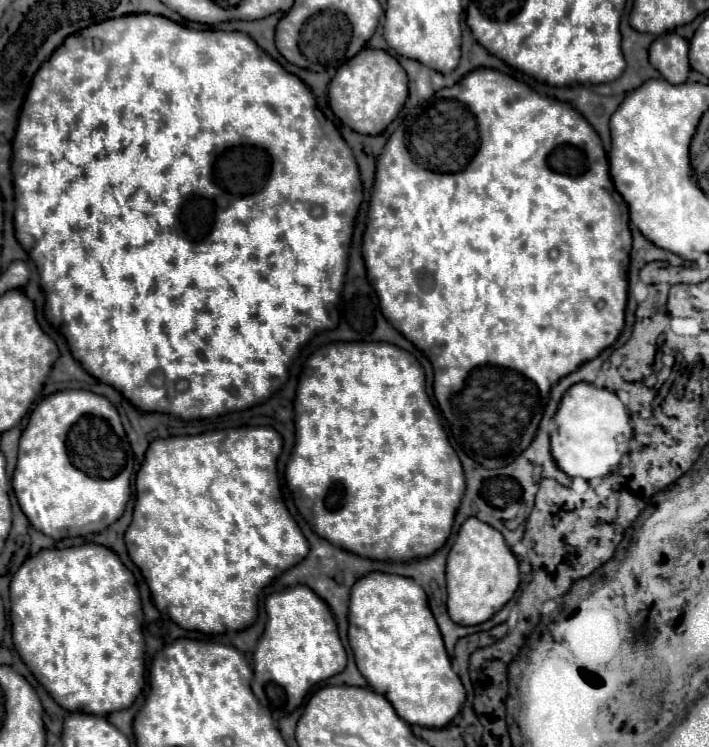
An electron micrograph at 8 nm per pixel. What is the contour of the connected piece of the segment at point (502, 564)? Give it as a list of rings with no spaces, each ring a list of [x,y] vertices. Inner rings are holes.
[[[476,517],[462,523],[456,543],[448,555],[446,567],[448,581],[448,613],[458,625],[480,625],[498,613],[514,595],[520,583],[518,559],[506,545],[500,531],[488,527]]]

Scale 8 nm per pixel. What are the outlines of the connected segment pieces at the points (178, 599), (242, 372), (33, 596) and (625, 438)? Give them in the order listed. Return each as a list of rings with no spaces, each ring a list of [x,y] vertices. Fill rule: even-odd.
[[[267,426],[229,428],[199,435],[156,439],[150,443],[150,447],[146,451],[146,459],[136,475],[136,507],[134,507],[134,519],[132,519],[134,523],[126,531],[126,547],[128,547],[130,559],[142,569],[158,611],[166,613],[182,629],[202,631],[202,633],[226,633],[226,631],[246,629],[248,625],[254,623],[254,619],[258,615],[258,607],[256,607],[258,593],[274,577],[278,577],[280,571],[284,573],[286,569],[298,565],[308,555],[308,541],[282,501],[278,475],[276,475],[276,461],[278,461],[280,451],[282,451],[282,437],[272,427]]]
[[[148,13],[108,19],[108,21],[90,25],[90,27],[82,29],[80,33],[70,35],[52,53],[52,57],[46,63],[42,63],[40,71],[34,75],[32,87],[28,91],[28,97],[26,97],[22,113],[20,113],[16,137],[14,137],[12,173],[14,173],[14,193],[16,193],[16,211],[14,211],[16,237],[38,267],[40,287],[42,287],[42,293],[46,299],[46,307],[44,307],[46,317],[66,337],[74,359],[80,361],[80,365],[92,377],[118,389],[140,413],[170,413],[182,421],[192,421],[192,419],[206,419],[206,417],[216,417],[216,415],[224,415],[230,411],[248,409],[250,405],[270,397],[274,391],[278,391],[286,383],[288,365],[302,343],[306,343],[316,331],[320,331],[324,327],[332,327],[332,323],[336,323],[336,311],[332,311],[332,307],[336,307],[336,301],[340,297],[340,287],[344,283],[344,275],[346,275],[346,267],[348,267],[348,247],[352,241],[356,213],[362,203],[362,181],[360,181],[360,173],[358,173],[358,165],[352,155],[352,149],[346,145],[346,141],[340,137],[338,131],[328,129],[326,121],[314,109],[316,109],[316,99],[314,99],[312,91],[304,83],[300,83],[300,79],[296,75],[284,71],[282,65],[278,65],[275,60],[270,59],[268,53],[262,51],[250,35],[246,35],[242,31],[194,31],[194,29],[182,27],[166,17],[148,15]],[[178,379],[186,379],[190,383],[190,387],[186,391],[178,393],[174,387]]]
[[[96,543],[68,549],[42,549],[28,557],[14,573],[10,601],[14,649],[60,707],[66,711],[110,715],[134,703],[144,685],[144,613],[136,579],[114,551]]]
[[[576,383],[572,385],[554,415],[556,431],[550,435],[550,453],[568,477],[582,477],[586,481],[604,477],[614,471],[622,455],[630,451],[630,417],[626,407],[616,397],[616,393],[608,389],[598,389],[592,383]]]

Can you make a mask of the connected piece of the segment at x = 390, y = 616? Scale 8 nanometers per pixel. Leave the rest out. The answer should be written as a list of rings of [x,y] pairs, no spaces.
[[[372,573],[368,577],[362,577],[354,585],[350,595],[348,623],[348,641],[354,651],[360,673],[366,677],[366,681],[376,693],[384,695],[392,703],[392,707],[396,707],[400,719],[410,725],[440,729],[446,727],[458,715],[462,703],[466,701],[466,689],[460,677],[452,671],[440,629],[428,607],[428,597],[418,583],[408,577],[386,573]]]

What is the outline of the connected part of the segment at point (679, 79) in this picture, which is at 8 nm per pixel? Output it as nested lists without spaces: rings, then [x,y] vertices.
[[[666,33],[650,45],[650,63],[674,85],[684,83],[690,73],[688,41],[676,33]]]

